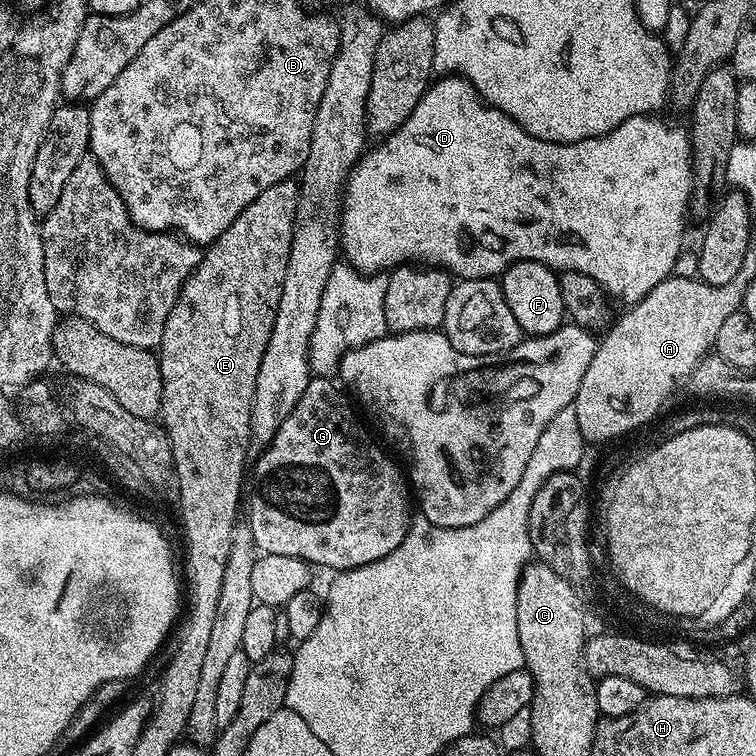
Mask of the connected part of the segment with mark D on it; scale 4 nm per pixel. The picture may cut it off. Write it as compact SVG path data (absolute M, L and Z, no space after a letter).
M441 75L428 85L418 106L414 106L414 114L410 114L410 118L406 118L406 122L402 122L398 130L383 137L377 143L380 144L377 148L369 147L352 167L352 173L344 185L344 202L338 221L343 259L356 271L365 274L384 274L409 262L419 262L424 266L442 268L460 280L487 280L490 274L503 273L505 267L515 260L537 260L553 270L586 274L594 278L594 282L598 282L613 301L621 300L624 306L636 305L650 290L677 271L676 259L680 256L684 223L688 220L688 203L692 200L692 188L694 189L694 153L689 129L685 125L683 128L680 124L671 124L668 120L659 120L660 118L656 114L626 118L626 122L622 122L604 136L586 138L573 144L555 144L553 140L543 140L530 134L525 128L518 126L514 118L490 104L485 104L476 93L476 87L463 76Z

